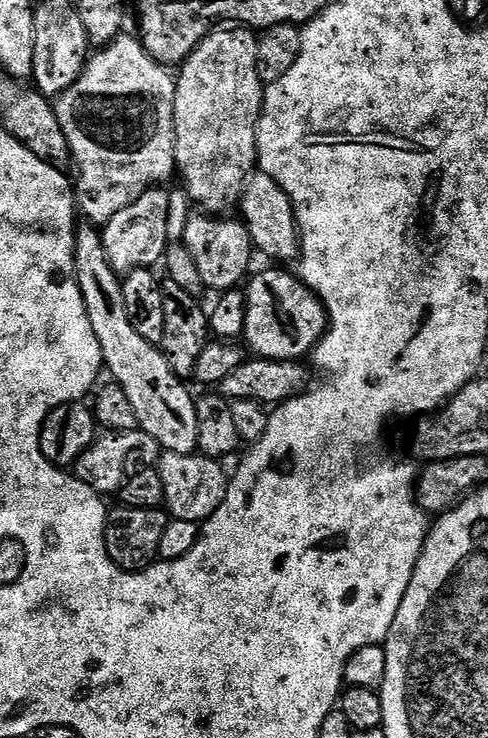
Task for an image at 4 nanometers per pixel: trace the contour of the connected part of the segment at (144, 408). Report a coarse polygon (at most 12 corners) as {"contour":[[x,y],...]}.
{"contour":[[99,227],[76,281],[104,368],[164,452],[200,447],[197,397],[130,322]]}

